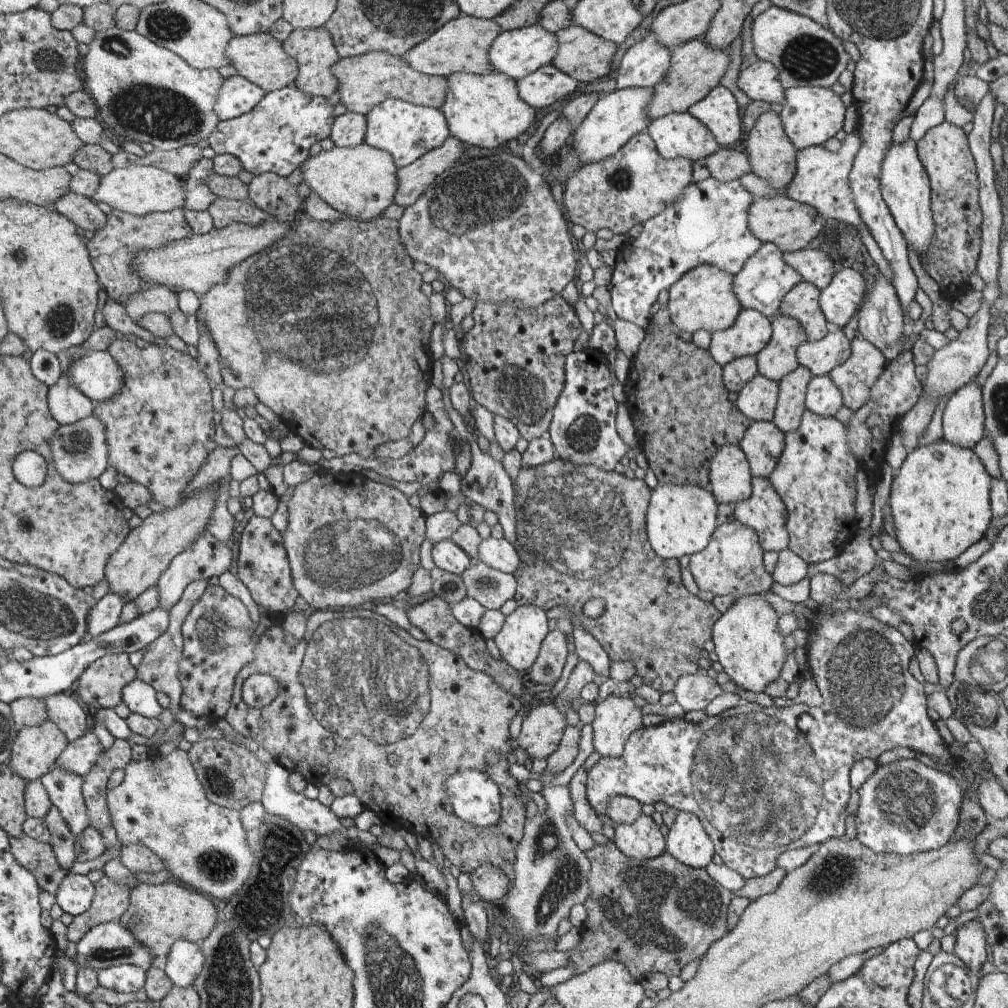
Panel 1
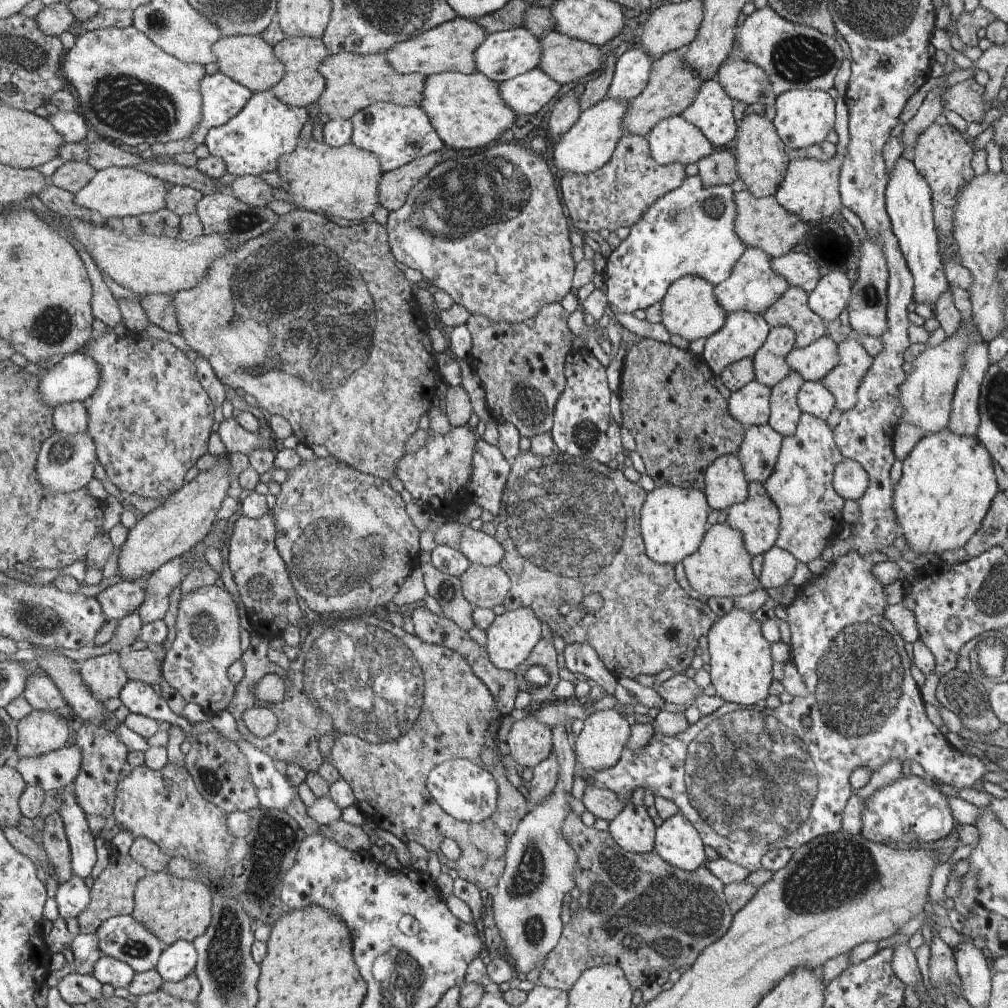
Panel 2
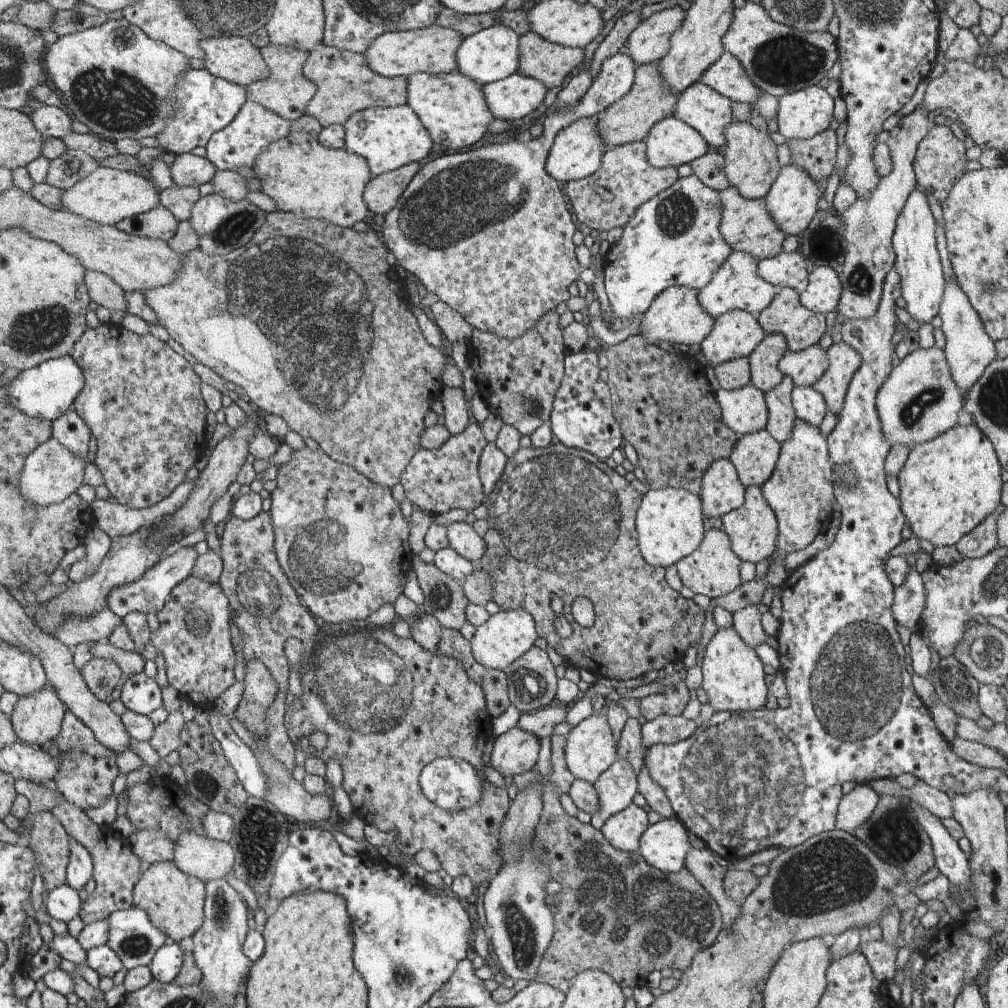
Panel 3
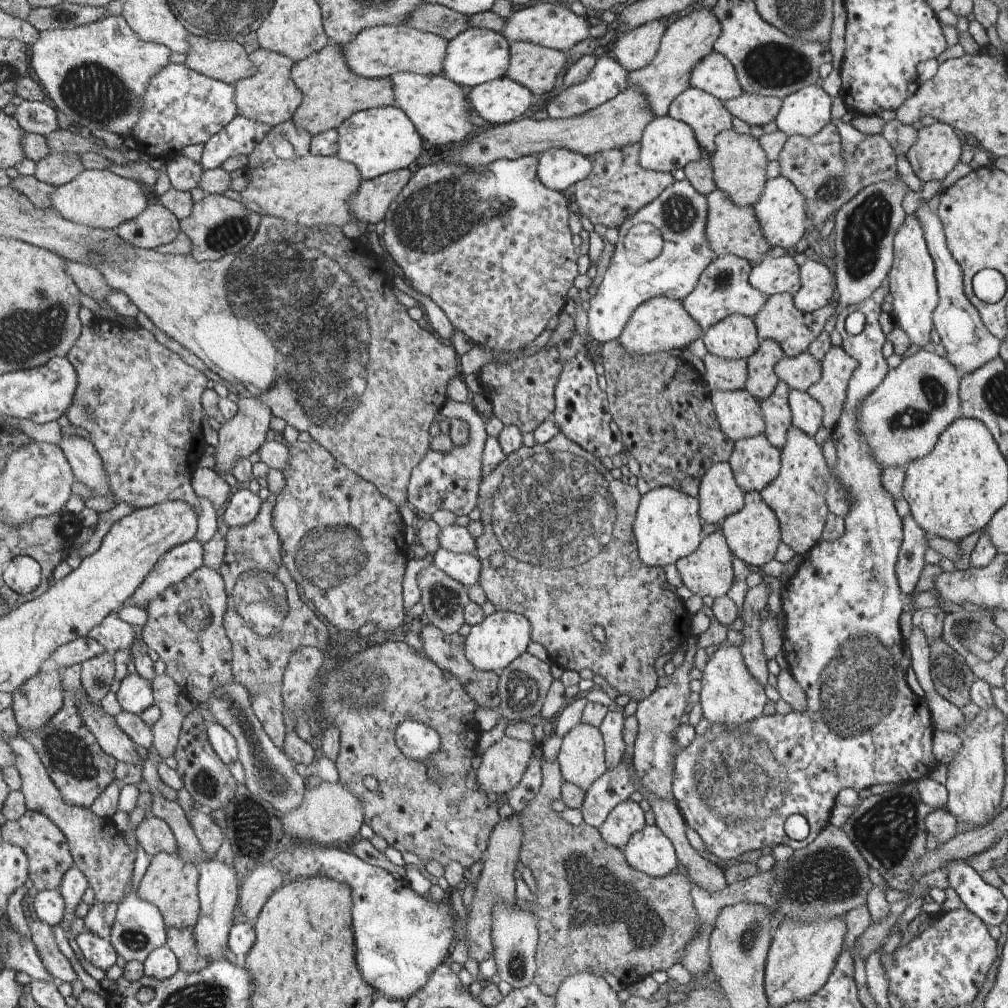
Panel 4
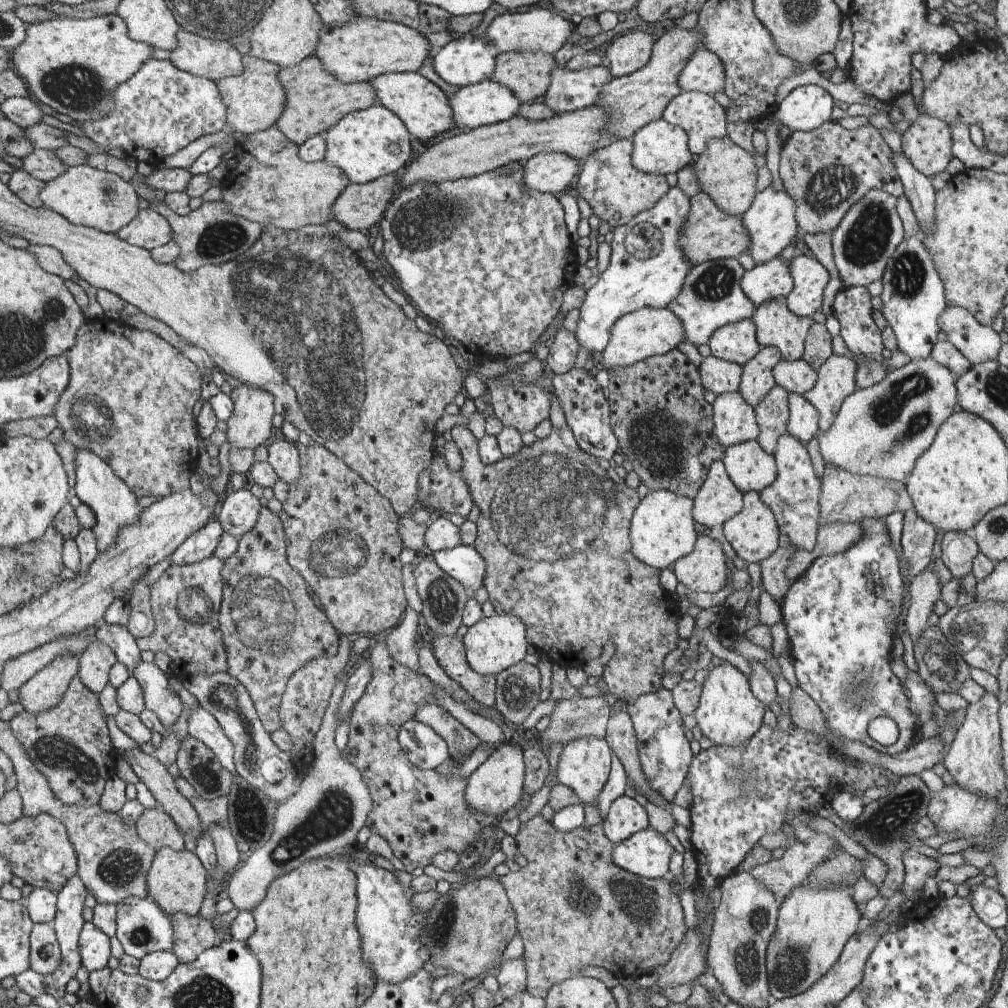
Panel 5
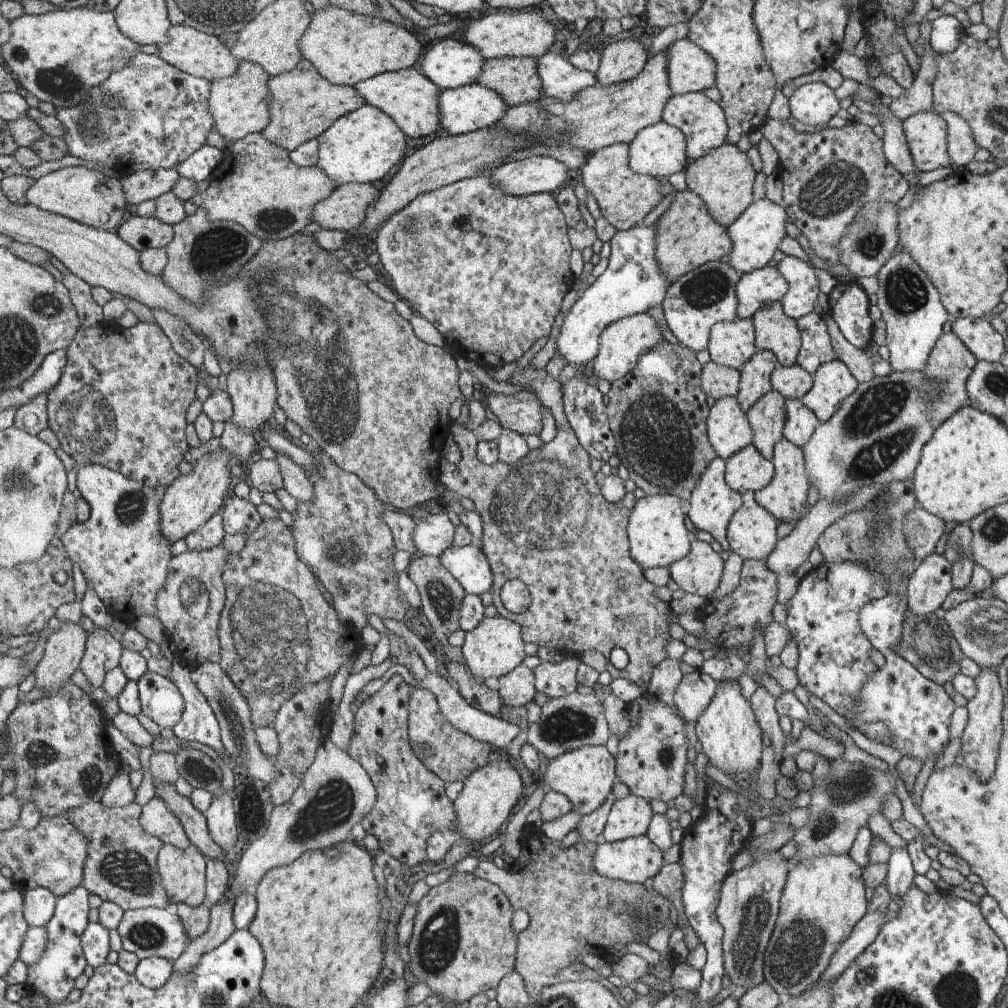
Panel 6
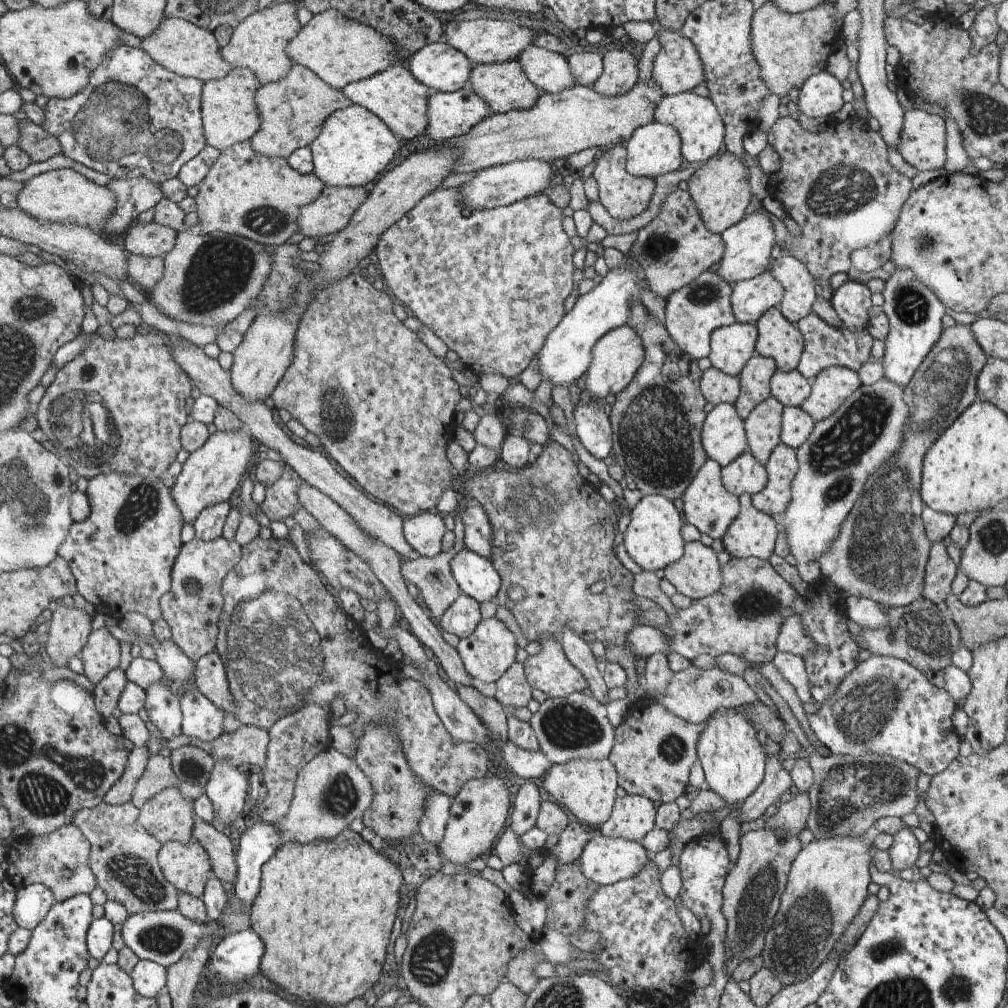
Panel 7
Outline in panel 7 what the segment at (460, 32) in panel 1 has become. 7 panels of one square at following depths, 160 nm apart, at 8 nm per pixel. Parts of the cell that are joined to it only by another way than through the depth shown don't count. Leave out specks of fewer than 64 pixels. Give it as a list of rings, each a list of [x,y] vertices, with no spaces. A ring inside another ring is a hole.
[[[326,8],[315,13],[290,41],[287,52],[292,64],[306,66],[322,78],[323,82],[340,90],[352,82],[402,64],[393,38],[367,23],[350,19],[336,8]]]

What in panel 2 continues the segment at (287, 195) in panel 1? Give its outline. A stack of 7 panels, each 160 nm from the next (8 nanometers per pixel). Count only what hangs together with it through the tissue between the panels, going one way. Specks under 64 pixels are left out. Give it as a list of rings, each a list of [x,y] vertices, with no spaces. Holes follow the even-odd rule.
[[[254,175],[236,177],[226,189],[233,198],[249,207],[265,207],[267,202],[273,200],[271,186]]]

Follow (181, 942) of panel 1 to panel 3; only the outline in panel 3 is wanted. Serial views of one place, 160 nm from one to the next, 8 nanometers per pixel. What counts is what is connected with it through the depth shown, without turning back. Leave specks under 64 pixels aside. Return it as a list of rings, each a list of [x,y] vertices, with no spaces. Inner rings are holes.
[[[177,943],[162,945],[157,948],[148,968],[152,980],[168,984],[178,977],[182,969],[183,951]]]

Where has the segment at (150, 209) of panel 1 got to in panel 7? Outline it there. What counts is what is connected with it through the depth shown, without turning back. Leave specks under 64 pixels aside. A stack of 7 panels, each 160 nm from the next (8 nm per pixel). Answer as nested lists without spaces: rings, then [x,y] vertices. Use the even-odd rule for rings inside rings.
[[[60,168],[40,173],[23,182],[16,198],[17,208],[42,223],[75,223],[101,229],[116,208],[116,194],[107,186],[100,186],[71,168]]]

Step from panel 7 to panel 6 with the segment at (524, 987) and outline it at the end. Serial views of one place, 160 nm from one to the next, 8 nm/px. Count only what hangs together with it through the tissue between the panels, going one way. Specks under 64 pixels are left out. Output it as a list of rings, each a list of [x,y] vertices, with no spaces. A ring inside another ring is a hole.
[[[526,832],[521,842],[519,866],[515,870],[499,869],[492,861],[483,858],[479,859],[472,874],[495,884],[509,900],[513,910],[523,910],[529,916],[529,924],[518,940],[515,972],[523,979],[523,986],[531,1002],[535,1001],[545,986],[558,983],[557,972],[571,965],[577,956],[597,955],[599,950],[610,952],[611,946],[615,944],[623,946],[635,943],[637,932],[629,932],[637,926],[637,920],[629,918],[635,910],[647,910],[647,906],[659,902],[657,916],[665,916],[665,912],[669,916],[672,904],[655,890],[642,889],[635,883],[609,880],[593,870],[591,856],[595,854],[595,846],[604,842],[603,838],[597,838],[596,842],[579,840],[573,846],[563,848],[560,841],[553,842],[543,832],[533,836]],[[617,922],[621,926],[619,936],[615,936]]]

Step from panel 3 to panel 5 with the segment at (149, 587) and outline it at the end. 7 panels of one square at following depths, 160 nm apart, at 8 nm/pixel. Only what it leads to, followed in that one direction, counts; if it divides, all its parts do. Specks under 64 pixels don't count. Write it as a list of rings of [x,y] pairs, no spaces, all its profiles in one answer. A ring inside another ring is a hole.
[[[212,521],[203,526],[202,530],[197,530],[186,539],[169,557],[169,565],[195,564],[199,560],[204,560],[212,556],[218,547],[218,542],[222,537],[222,527],[218,522]]]

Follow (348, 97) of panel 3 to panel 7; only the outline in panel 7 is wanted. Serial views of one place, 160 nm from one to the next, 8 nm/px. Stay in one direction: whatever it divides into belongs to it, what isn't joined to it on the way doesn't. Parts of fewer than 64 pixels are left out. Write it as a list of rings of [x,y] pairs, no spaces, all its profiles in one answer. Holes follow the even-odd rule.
[[[293,64],[285,77],[260,85],[255,96],[260,128],[250,142],[259,154],[287,158],[294,150],[309,146],[322,130],[323,122],[338,110],[353,104],[340,89],[335,89],[311,69]]]

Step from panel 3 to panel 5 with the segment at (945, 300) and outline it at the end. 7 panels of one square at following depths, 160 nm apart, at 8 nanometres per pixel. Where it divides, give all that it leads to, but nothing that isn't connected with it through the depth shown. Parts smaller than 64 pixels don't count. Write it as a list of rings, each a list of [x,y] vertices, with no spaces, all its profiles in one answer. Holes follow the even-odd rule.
[[[893,153],[892,162],[902,185],[902,194],[911,205],[920,231],[928,232],[934,226],[935,193],[931,186],[931,178],[917,172],[901,153]],[[945,306],[943,312],[937,318],[939,331],[944,332],[947,341],[955,346],[963,354],[965,360],[969,360],[971,365],[980,364],[983,362],[993,361],[997,359],[1002,343],[999,340],[998,334],[993,332],[989,326],[984,326],[977,323],[977,320],[971,316],[967,310],[959,308],[959,306]]]

